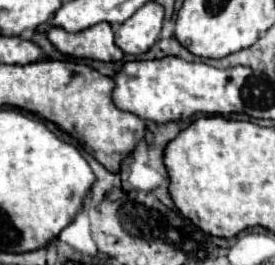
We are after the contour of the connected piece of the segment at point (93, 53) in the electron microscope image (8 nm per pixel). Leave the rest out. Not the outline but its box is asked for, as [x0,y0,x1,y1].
[47,21,123,61]

